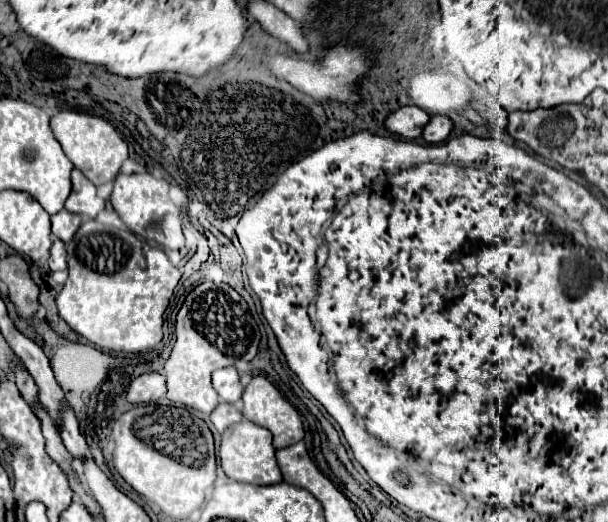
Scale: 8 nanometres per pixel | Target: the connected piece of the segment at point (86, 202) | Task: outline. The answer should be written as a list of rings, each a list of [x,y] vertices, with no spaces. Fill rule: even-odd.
[[[73,169],[71,183],[73,187],[71,187],[71,195],[65,201],[65,209],[83,215],[87,219],[95,219],[99,211],[105,209],[105,201],[97,197],[95,185],[79,169]]]

